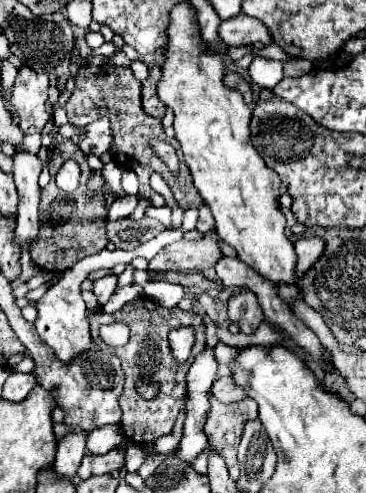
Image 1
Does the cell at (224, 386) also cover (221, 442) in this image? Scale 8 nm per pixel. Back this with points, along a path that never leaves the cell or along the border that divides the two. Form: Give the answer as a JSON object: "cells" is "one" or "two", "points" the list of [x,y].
{"cells":"two","points":[[210,394],[213,394],[223,403],[240,401],[246,396]]}

